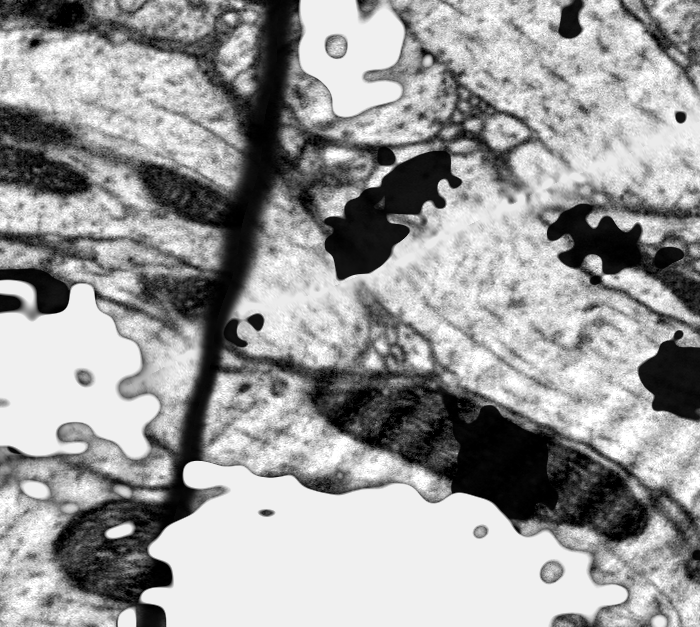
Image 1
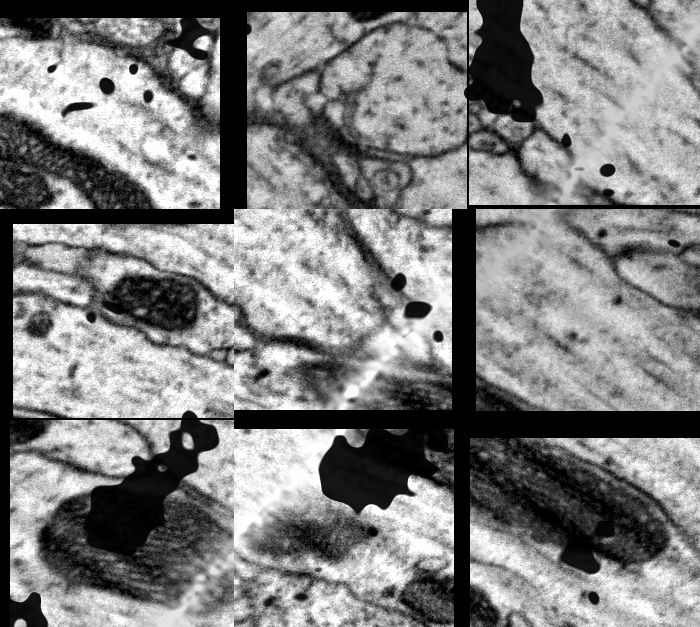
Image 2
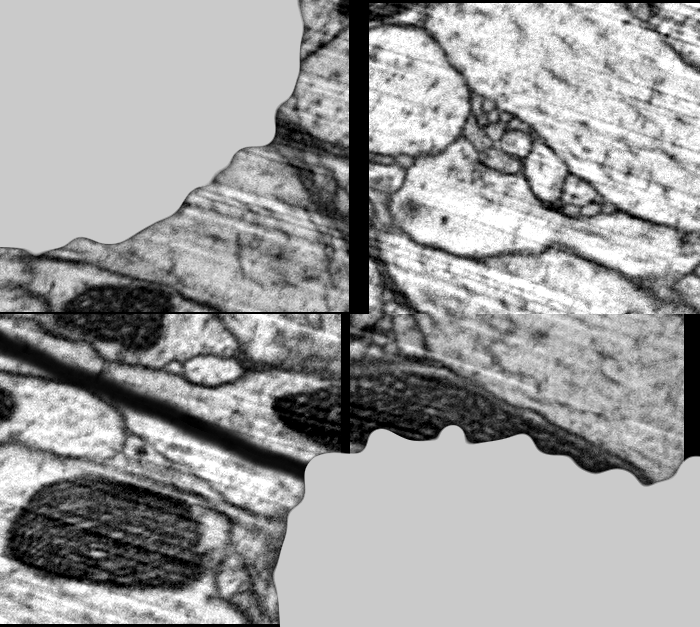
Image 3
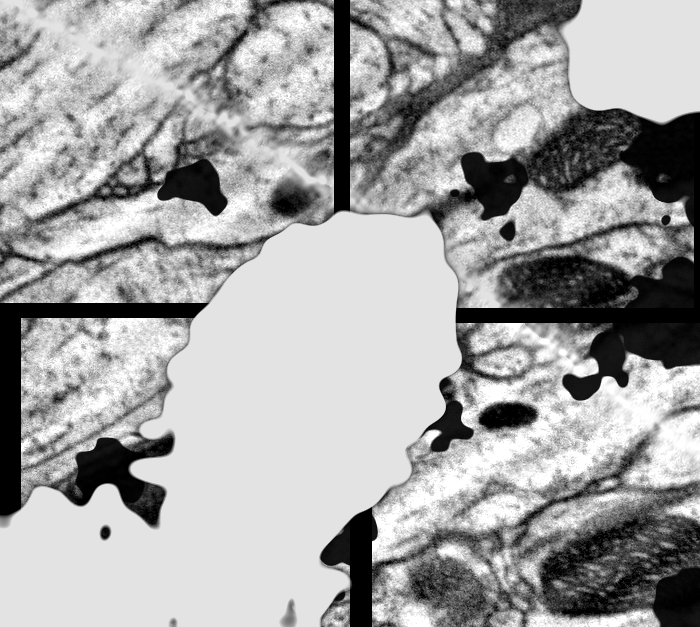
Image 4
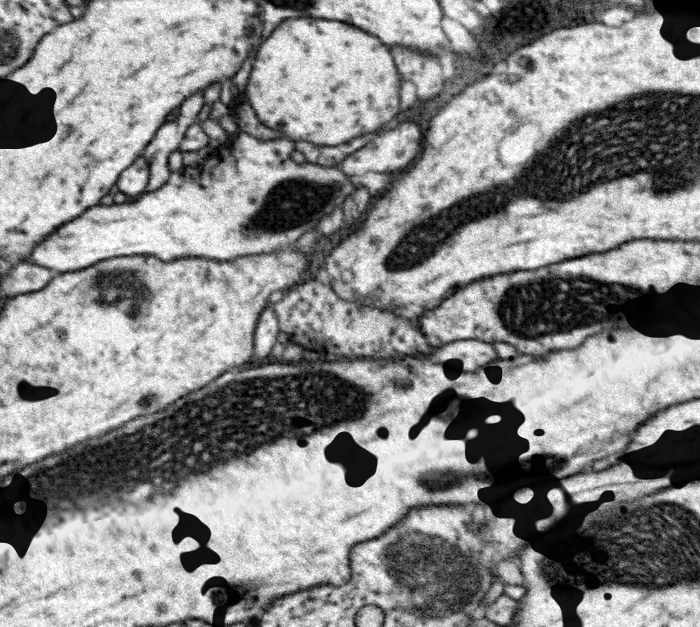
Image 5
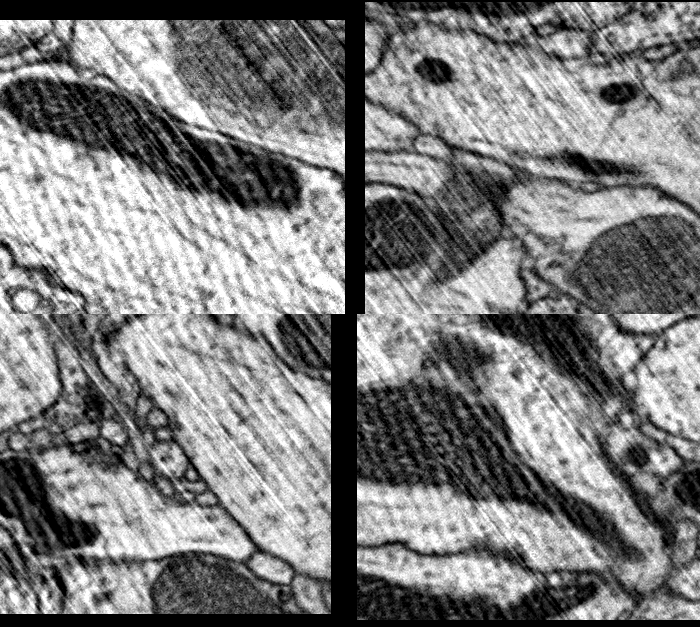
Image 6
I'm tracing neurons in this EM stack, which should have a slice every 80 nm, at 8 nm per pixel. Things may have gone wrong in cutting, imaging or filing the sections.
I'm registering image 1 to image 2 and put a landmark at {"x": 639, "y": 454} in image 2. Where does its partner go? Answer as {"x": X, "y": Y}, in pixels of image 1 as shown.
{"x": 625, "y": 430}

